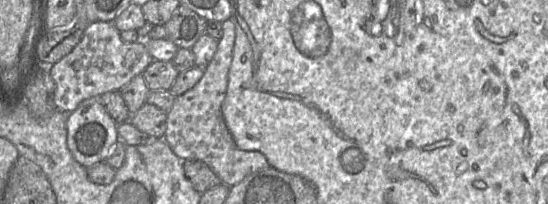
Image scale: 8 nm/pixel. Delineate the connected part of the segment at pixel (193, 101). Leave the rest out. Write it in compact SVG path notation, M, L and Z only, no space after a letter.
M230 18L222 22L222 31L217 50L202 78L190 90L175 98L167 113L164 140L181 160L204 162L221 179L222 184L232 187L250 174L270 167L270 164L260 151L240 150L224 121L222 102L226 97L235 43L235 26Z

